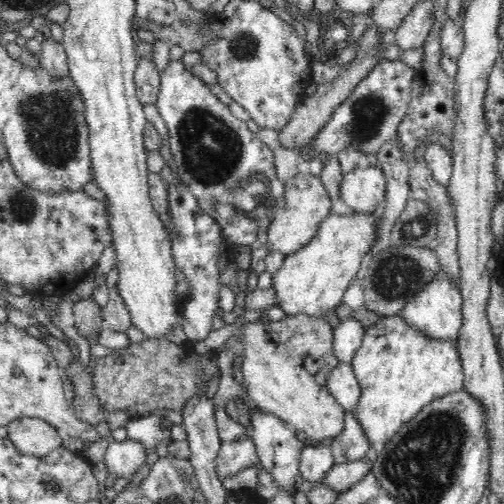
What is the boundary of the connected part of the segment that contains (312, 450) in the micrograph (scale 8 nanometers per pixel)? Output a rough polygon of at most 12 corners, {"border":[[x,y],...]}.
{"border":[[304,446],[299,478],[322,483],[334,465],[330,446]]}

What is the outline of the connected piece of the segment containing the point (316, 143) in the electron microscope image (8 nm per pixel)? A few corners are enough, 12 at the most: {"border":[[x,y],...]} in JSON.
{"border":[[383,60],[334,110],[311,158],[377,155],[408,110],[413,68]]}

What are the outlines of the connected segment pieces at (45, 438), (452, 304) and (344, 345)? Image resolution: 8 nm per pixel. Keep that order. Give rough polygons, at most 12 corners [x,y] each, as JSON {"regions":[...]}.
{"regions":[[[38,417],[10,422],[7,436],[20,453],[46,456],[60,431]],[[440,272],[398,315],[428,338],[456,341],[461,290]],[[337,321],[332,346],[340,362],[351,364],[362,346],[364,325]]]}

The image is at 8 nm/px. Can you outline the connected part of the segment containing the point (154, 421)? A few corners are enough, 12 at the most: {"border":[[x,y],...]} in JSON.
{"border":[[163,416],[132,418],[127,438],[142,442],[148,454],[162,441],[172,442]]}

